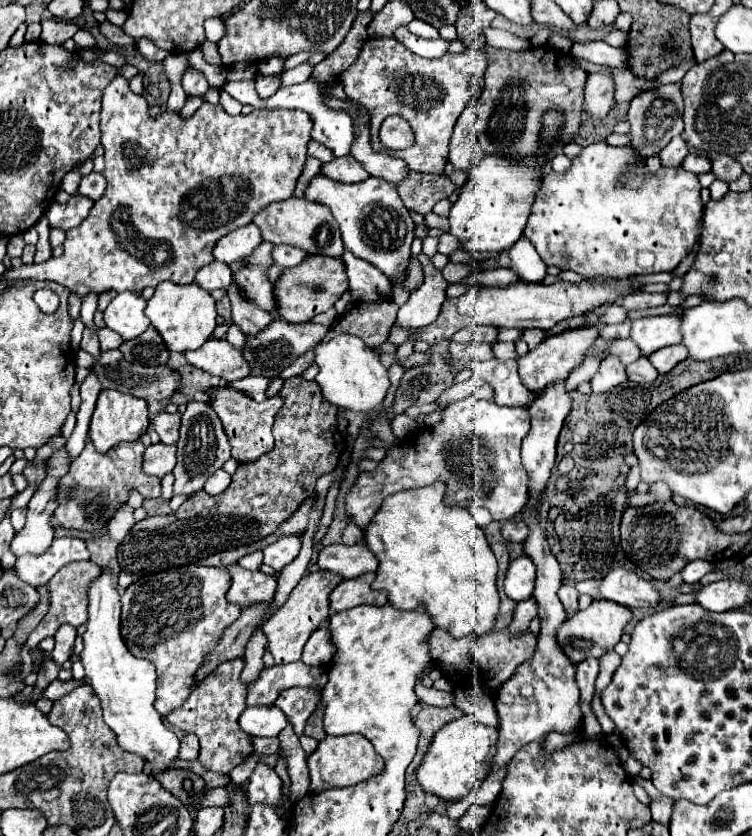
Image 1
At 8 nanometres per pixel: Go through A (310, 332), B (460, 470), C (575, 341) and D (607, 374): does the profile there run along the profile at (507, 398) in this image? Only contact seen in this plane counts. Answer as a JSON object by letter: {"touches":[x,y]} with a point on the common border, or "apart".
{"A":"apart","B":{"touches":[509,406]},"C":{"touches":[521,379]},"D":"apart"}

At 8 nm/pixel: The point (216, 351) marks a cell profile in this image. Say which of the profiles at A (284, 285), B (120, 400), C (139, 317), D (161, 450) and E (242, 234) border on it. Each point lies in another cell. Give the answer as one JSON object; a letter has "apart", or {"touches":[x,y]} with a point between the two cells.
{"A":"apart","B":"apart","C":"apart","D":"apart","E":"apart"}

